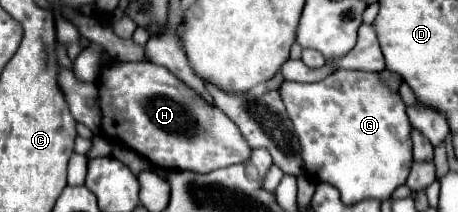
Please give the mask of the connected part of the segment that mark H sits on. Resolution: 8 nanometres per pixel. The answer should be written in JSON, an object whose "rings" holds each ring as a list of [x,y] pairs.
{"rings":[[[115,61],[101,71],[99,99],[103,111],[103,133],[147,157],[161,169],[189,169],[209,173],[227,165],[237,165],[251,157],[251,147],[239,133],[239,127],[215,105],[207,103],[199,93],[177,79],[169,69],[153,63],[121,63]]]}

